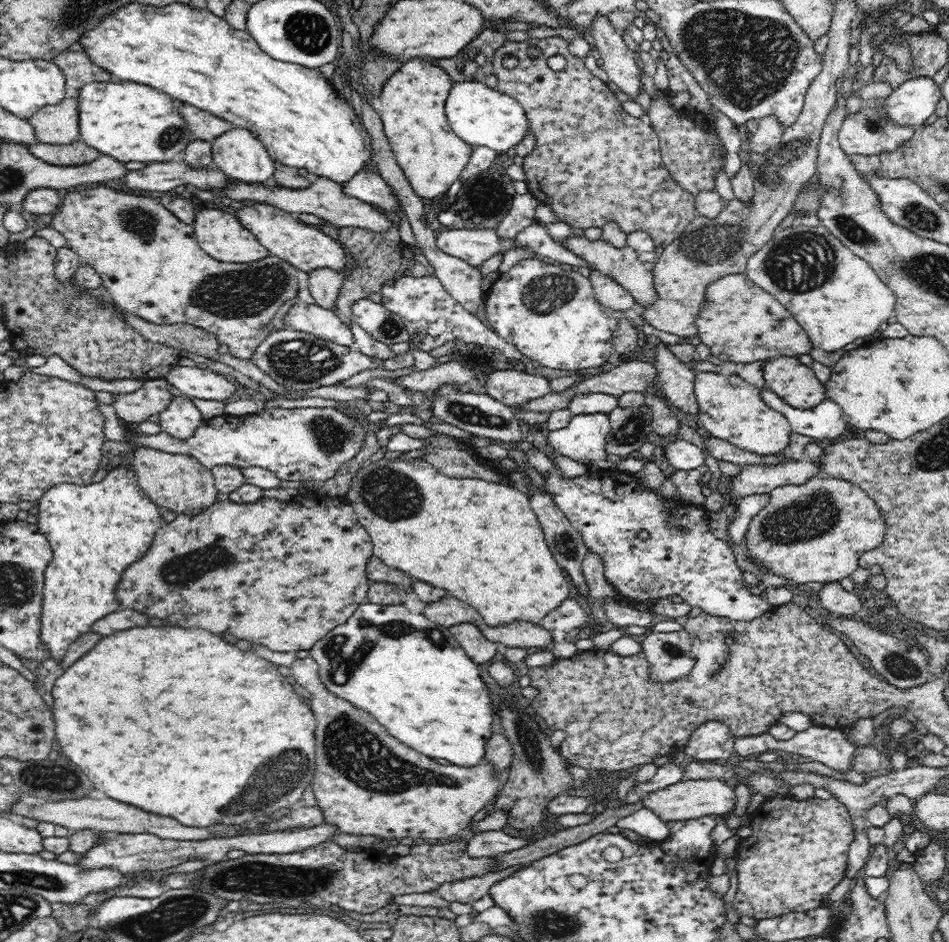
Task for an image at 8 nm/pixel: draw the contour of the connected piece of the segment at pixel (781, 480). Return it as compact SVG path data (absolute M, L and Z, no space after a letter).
M788 460L786 464L778 464L778 466L742 466L743 471L738 476L730 478L731 486L735 494L732 494L734 501L750 494L770 493L774 488L782 486L800 486L806 484L810 478L823 475L818 465L812 461L805 460Z

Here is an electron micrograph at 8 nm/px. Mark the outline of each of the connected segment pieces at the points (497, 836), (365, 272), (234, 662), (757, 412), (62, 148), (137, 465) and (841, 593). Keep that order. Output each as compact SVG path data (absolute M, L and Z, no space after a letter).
M501 830L476 833L466 843L465 851L470 858L494 858L523 847L527 844L524 839L511 837Z
M378 205L371 206L389 220L389 227L385 231L374 231L364 227L345 226L338 228L336 239L345 249L345 254L352 260L352 266L346 268L344 282L338 291L334 311L345 324L349 325L351 306L356 300L364 299L372 292L379 292L381 284L394 279L400 268L400 258L403 256L404 241L400 239L400 211L388 211Z
M130 628L126 632L116 632L106 636L98 646L94 646L86 656L82 656L72 668L66 670L62 678L56 680L52 690L54 696L54 718L56 718L56 736L62 744L64 754L84 770L84 774L94 782L98 790L106 796L132 804L132 806L158 816L167 816L184 826L192 828L210 828L216 824L224 826L242 826L242 824L263 823L268 818L291 811L299 805L308 786L312 786L316 772L314 760L314 730L316 718L308 704L294 692L292 684L276 670L268 660L262 660L250 652L242 652L234 644L226 644L218 634L206 630L188 630L188 628Z
M700 371L694 381L699 424L712 437L718 437L761 455L778 455L790 446L792 425L779 412L768 408L759 395L759 389L738 373L726 376Z
M82 139L70 144L38 143L29 146L29 151L40 160L53 165L75 167L96 160L100 153Z
M142 447L135 452L134 470L139 487L145 495L157 506L163 506L178 515L196 516L219 502L212 471L191 456Z
M828 582L817 595L828 613L834 613L840 617L852 617L861 608L857 592L846 592L840 582Z

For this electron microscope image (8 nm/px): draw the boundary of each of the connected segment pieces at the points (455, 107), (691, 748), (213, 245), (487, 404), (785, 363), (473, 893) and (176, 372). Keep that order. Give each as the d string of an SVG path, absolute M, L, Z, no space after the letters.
M478 82L454 83L445 100L444 109L454 134L472 147L486 146L496 152L506 153L508 148L518 144L530 130L526 112L520 104Z
M716 720L708 721L692 732L683 751L696 761L726 759L735 753L735 739L728 725Z
M202 209L196 214L192 227L198 244L208 256L225 263L249 263L262 260L269 255L260 241L249 230L246 230L235 215L219 209Z
M442 386L438 388L442 396L433 400L431 411L432 416L444 424L450 424L454 428L465 430L471 435L484 436L487 441L490 439L500 442L518 442L522 438L521 420L516 413L504 404L488 394L456 393L456 386Z
M781 356L763 362L765 387L794 408L807 409L825 399L825 387L797 358Z
M512 866L512 868L506 868L506 870L502 870L502 872L486 872L486 874L482 874L482 876L472 876L468 878L464 878L464 880L457 880L456 882L447 882L444 884L439 884L433 891L438 894L438 898L442 898L442 900L446 900L446 902L460 902L460 904L472 904L477 900L480 900L483 896L488 894L489 888L499 880L506 878L509 874L512 874L512 871L516 869L524 867L521 866Z
M176 365L164 377L176 393L188 398L222 401L239 390L238 381L232 383L228 377L208 368Z

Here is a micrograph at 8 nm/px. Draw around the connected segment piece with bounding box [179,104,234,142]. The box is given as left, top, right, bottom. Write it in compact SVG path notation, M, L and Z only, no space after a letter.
M188 104L180 106L180 115L184 118L190 132L195 139L211 142L217 136L232 130L234 127L226 120L217 118L212 114L192 108Z

